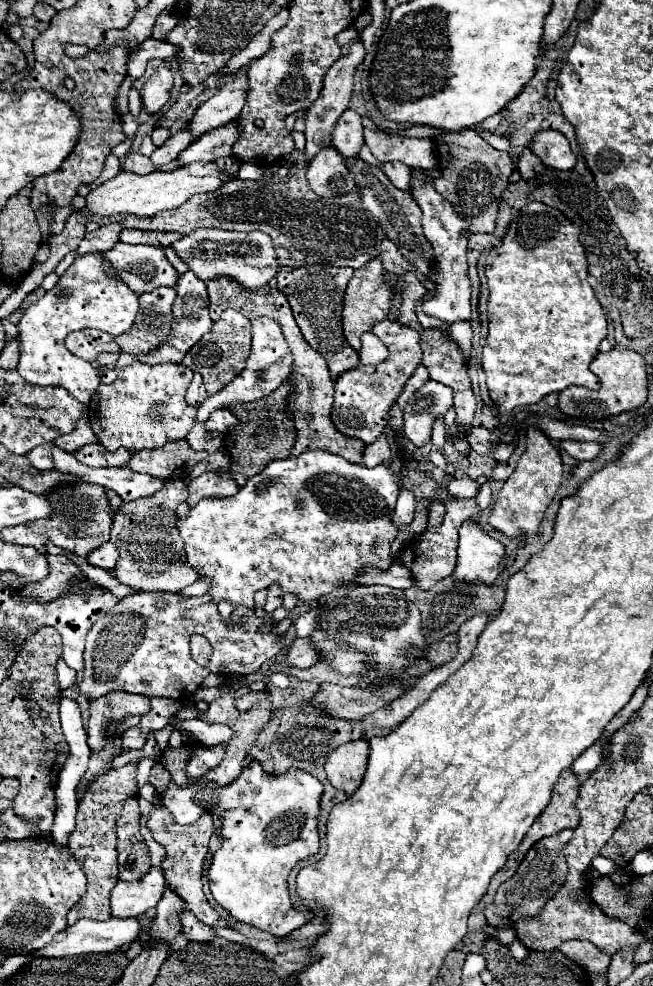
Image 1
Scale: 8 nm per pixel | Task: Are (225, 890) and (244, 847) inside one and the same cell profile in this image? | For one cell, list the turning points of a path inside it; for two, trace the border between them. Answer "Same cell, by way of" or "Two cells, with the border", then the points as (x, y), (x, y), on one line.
Same cell, by way of (227, 867)

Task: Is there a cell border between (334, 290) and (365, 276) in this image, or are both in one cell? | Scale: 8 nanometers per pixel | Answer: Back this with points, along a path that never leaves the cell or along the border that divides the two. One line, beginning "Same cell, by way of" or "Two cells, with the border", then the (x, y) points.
Two cells, with the border (355, 270), (354, 276), (348, 283), (348, 288), (344, 295), (342, 327), (348, 343), (359, 352)

